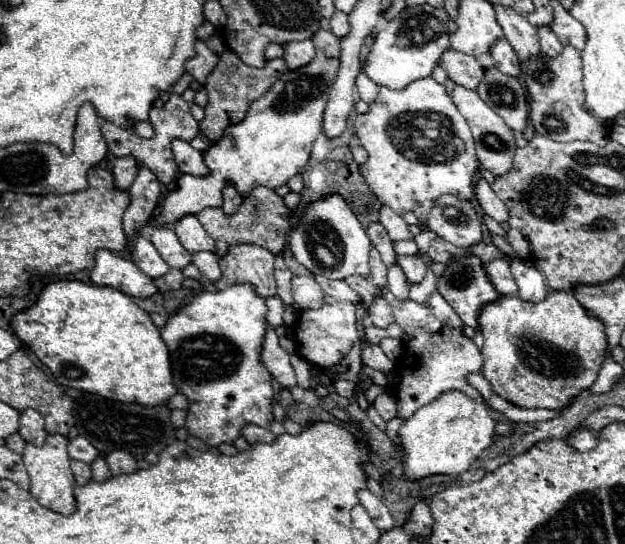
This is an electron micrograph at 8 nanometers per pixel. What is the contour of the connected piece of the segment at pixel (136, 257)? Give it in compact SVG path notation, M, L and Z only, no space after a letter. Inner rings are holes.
M137 237L135 239L135 251L131 255L131 261L151 279L163 277L169 273L169 265L161 259L159 251L153 247L151 241L147 241L145 237Z

